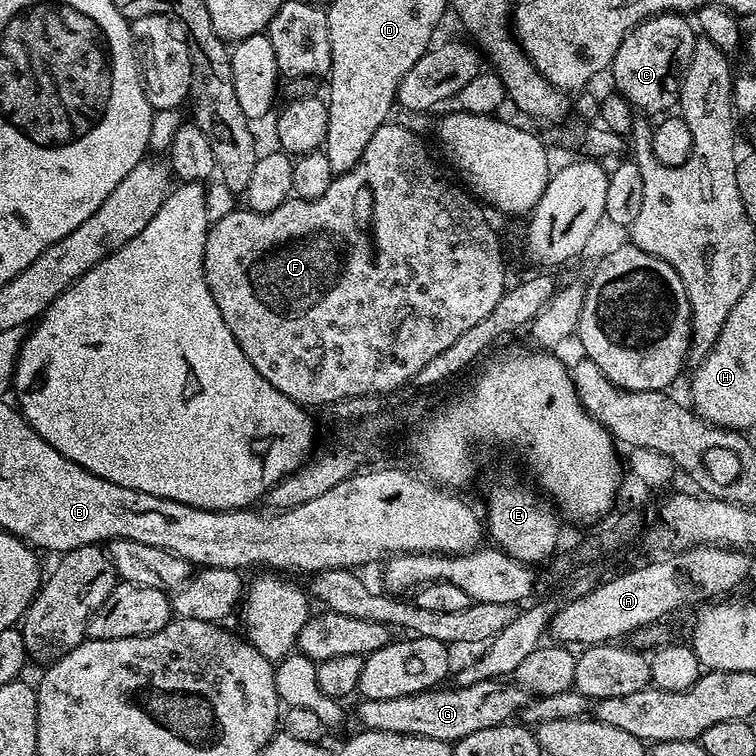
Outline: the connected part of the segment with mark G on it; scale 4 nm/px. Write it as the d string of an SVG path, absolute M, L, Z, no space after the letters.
M508 678L483 680L474 682L470 686L437 686L431 692L419 692L402 698L374 698L361 699L360 720L365 729L374 732L389 732L390 734L414 734L426 738L438 738L455 742L466 738L466 734L474 734L474 730L486 730L486 726L498 726L509 723L528 704L530 696L519 684Z

